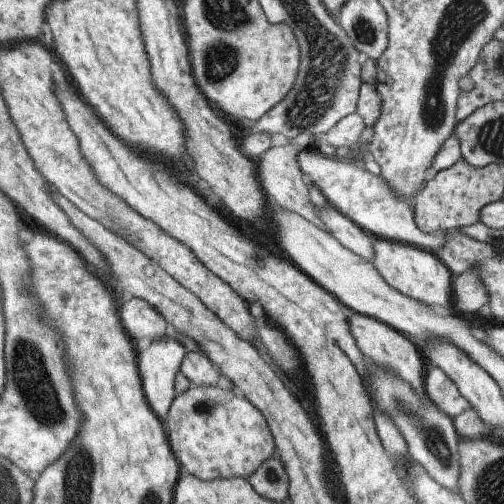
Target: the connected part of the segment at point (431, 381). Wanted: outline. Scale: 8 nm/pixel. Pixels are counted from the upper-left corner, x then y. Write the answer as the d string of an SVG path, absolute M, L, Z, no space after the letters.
M427 365L423 375L423 390L427 399L448 417L456 417L471 408L470 402L456 389L456 386L435 366Z

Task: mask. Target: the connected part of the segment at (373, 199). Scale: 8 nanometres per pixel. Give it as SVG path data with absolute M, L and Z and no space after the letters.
M308 148L297 151L297 162L299 170L303 172L308 182L320 190L324 200L344 217L349 218L367 235L389 239L426 251L432 251L444 245L444 238L447 234L439 231L421 232L415 226L410 201L405 201L395 195L392 187L389 187L378 175L368 173L356 163L340 161L335 156L309 151Z

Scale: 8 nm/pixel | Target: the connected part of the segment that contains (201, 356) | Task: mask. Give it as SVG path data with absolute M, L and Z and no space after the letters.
M188 351L182 364L183 374L189 378L193 386L219 384L221 376L218 366L205 352Z

